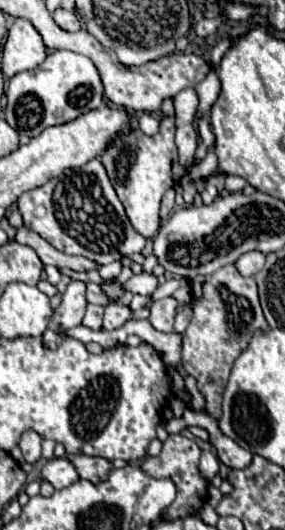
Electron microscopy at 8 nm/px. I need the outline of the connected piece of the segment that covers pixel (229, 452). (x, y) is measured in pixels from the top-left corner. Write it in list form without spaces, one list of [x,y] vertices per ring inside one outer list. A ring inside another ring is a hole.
[[[197,413],[197,415],[203,417],[199,427],[207,429],[209,439],[211,439],[211,445],[217,449],[217,455],[219,455],[221,463],[225,463],[231,469],[245,469],[251,463],[253,453],[251,451],[245,451],[233,439],[229,439],[227,435],[223,435],[221,429],[219,429],[219,425],[217,425],[217,421],[213,417],[209,417],[207,413]]]

